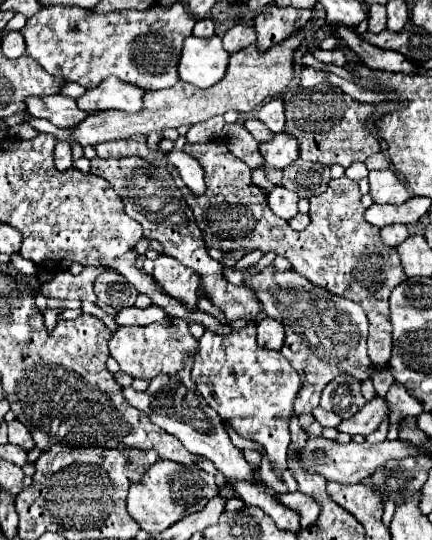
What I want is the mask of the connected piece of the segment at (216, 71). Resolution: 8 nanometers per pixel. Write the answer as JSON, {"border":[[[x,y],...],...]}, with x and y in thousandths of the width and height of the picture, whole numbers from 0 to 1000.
{"border":[[[433,69],[414,109],[414,143],[461,165],[479,165],[516,146],[530,98],[516,91],[512,69]]]}

